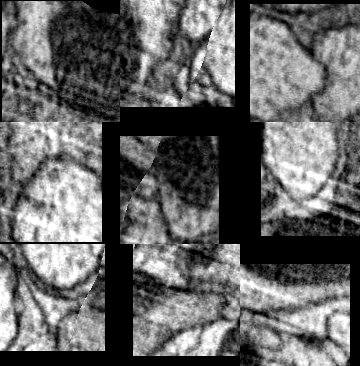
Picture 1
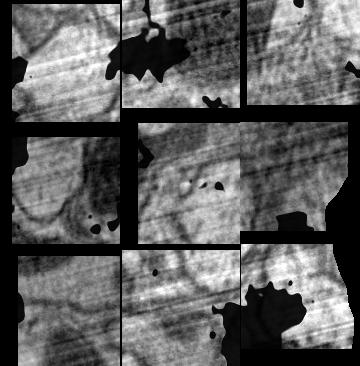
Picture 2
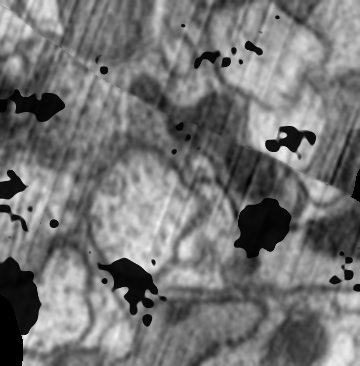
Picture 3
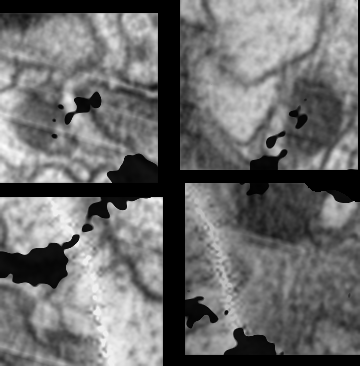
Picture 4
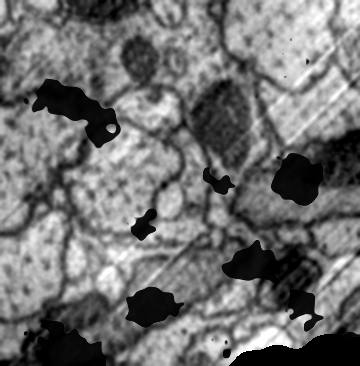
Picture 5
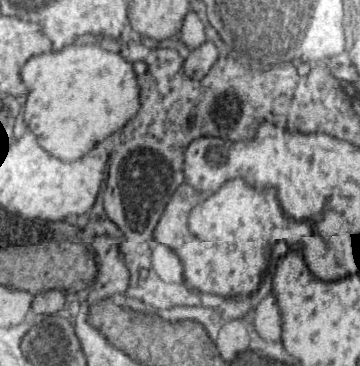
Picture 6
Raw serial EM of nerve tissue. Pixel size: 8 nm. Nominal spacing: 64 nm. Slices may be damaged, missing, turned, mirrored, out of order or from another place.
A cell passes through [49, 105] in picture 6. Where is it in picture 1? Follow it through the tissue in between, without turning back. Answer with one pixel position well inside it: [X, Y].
[264, 70]

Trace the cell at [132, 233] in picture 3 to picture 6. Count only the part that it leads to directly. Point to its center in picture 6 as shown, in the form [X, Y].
[221, 252]

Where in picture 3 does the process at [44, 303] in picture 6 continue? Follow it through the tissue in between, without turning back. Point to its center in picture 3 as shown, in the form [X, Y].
[318, 302]

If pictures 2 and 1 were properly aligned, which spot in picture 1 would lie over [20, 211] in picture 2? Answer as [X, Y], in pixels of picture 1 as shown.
[323, 191]

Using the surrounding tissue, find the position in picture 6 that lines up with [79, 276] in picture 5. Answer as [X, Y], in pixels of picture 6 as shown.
[264, 333]

